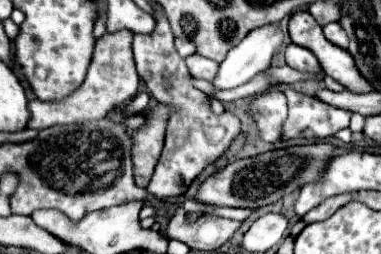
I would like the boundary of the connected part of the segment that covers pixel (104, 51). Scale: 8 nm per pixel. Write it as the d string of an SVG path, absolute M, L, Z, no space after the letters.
M120 29L114 33L104 33L96 41L94 57L88 67L88 75L84 83L66 99L60 103L44 103L40 99L32 99L28 103L30 119L28 125L32 129L44 129L52 125L72 125L72 123L82 123L82 121L96 121L104 119L108 111L112 111L116 105L132 99L138 91L138 73L134 67L134 55L132 55L132 31Z

